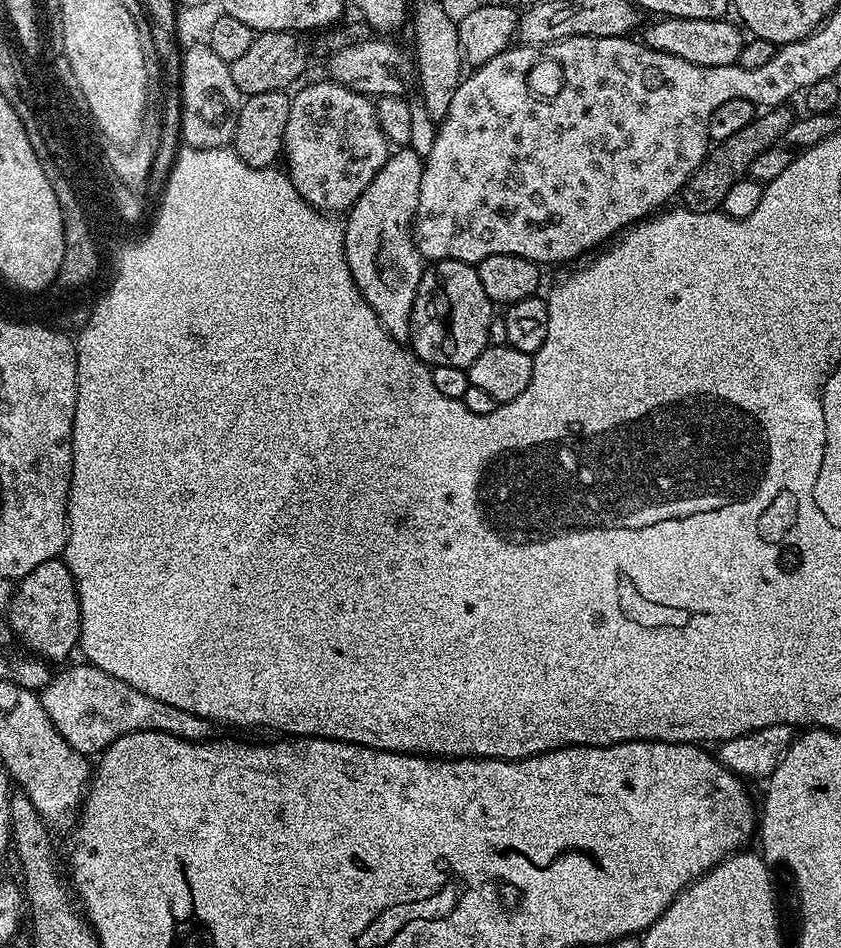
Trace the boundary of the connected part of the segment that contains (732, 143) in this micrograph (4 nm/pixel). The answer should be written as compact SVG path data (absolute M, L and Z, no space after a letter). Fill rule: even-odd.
M777 106L761 111L756 119L750 122L750 126L738 130L738 134L730 138L719 141L696 167L692 177L685 182L682 189L683 207L690 212L717 211L723 205L730 186L745 179L750 162L754 162L754 158L758 158L758 154L762 154L767 148L783 141L786 130L790 130L794 119L794 113L790 109L788 106Z

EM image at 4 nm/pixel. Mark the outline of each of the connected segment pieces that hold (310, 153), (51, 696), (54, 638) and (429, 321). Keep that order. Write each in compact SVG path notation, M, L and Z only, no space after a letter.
M320 80L293 93L284 135L289 180L316 211L347 211L388 160L390 145L378 126L373 101L333 80Z
M79 663L66 669L61 676L60 673L53 675L39 698L58 734L83 756L92 758L103 754L118 738L135 732L165 732L183 740L201 742L213 735L213 721L178 710L178 706L158 702L158 698L150 698L150 694L142 694L142 690L134 690L134 686L126 686L126 682L106 674L106 670L98 670L93 664Z
M63 559L42 562L16 584L16 592L6 613L8 627L21 645L38 656L52 660L64 659L80 642L80 603L76 580Z
M457 260L435 261L431 266L425 267L418 282L418 294L412 307L411 351L429 366L458 366L467 370L474 358L478 358L478 354L482 354L482 350L489 347L488 335L493 315L493 302L486 290L482 290L482 278L478 278L473 265Z

